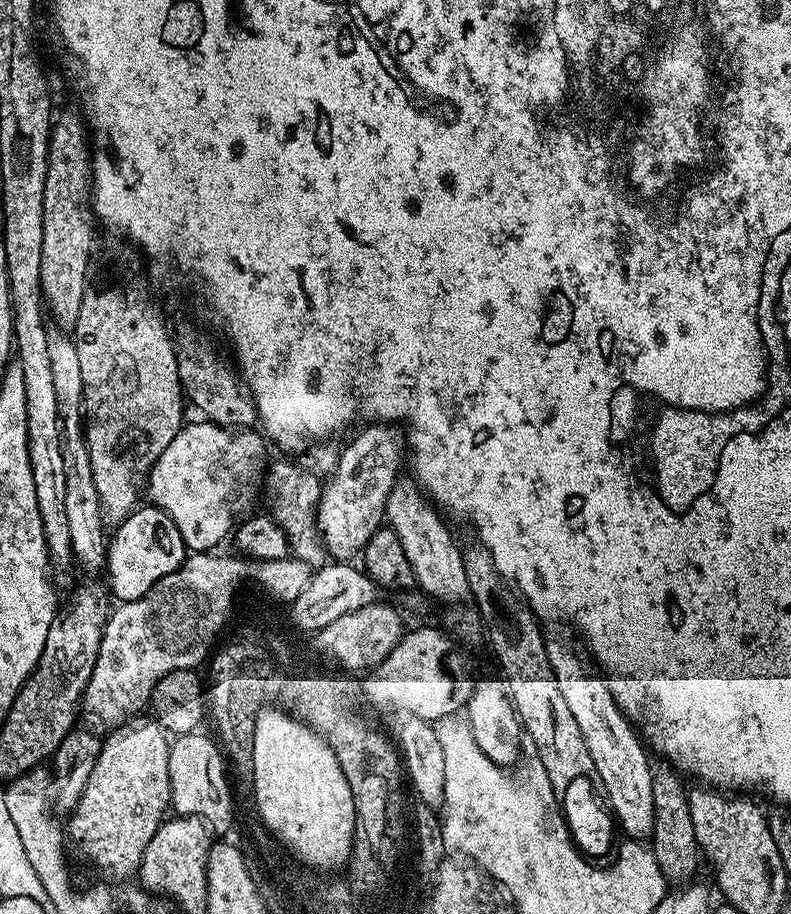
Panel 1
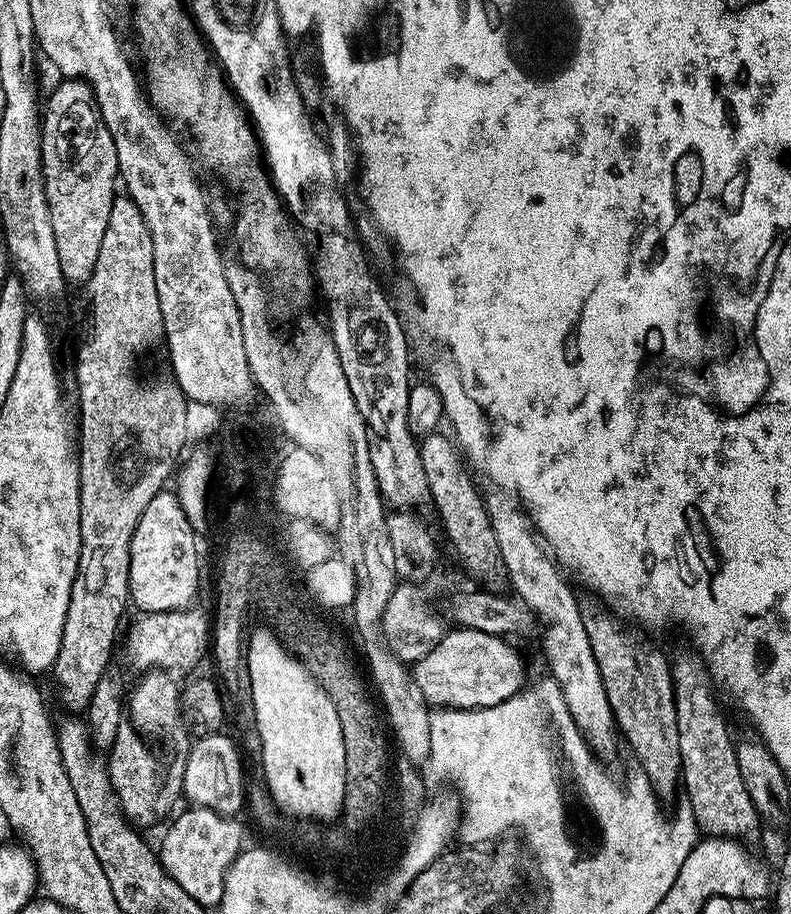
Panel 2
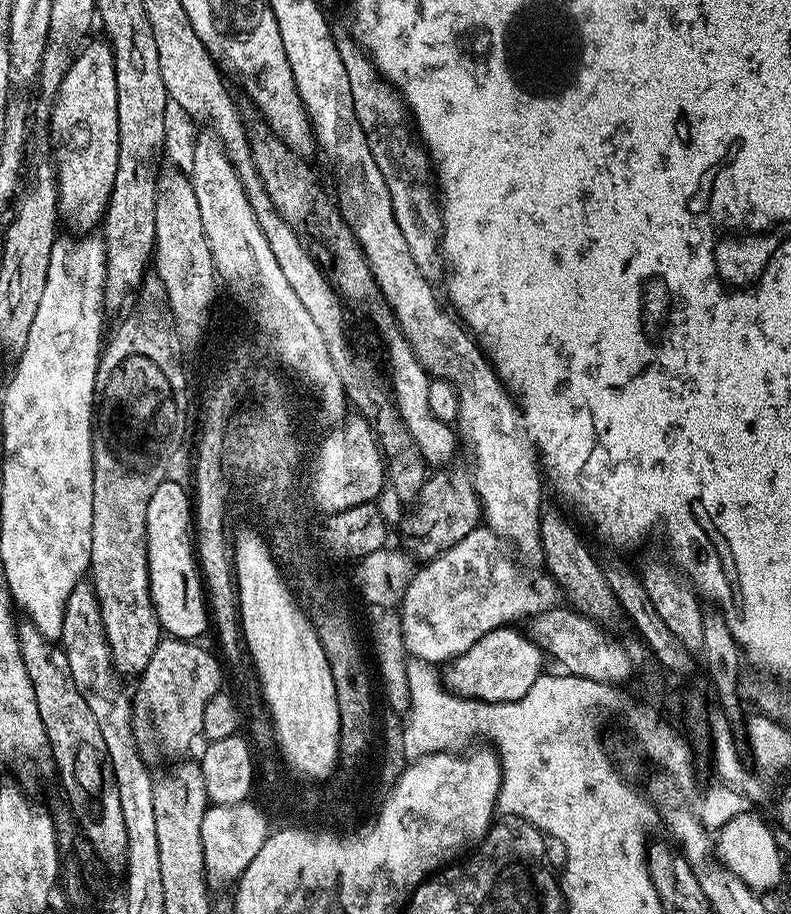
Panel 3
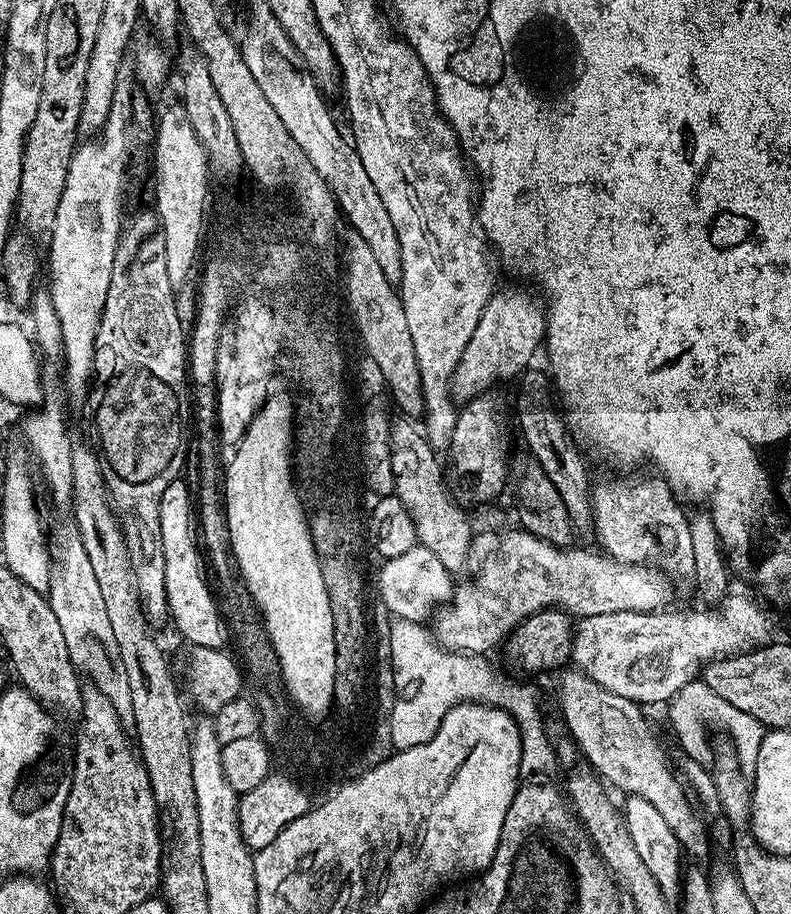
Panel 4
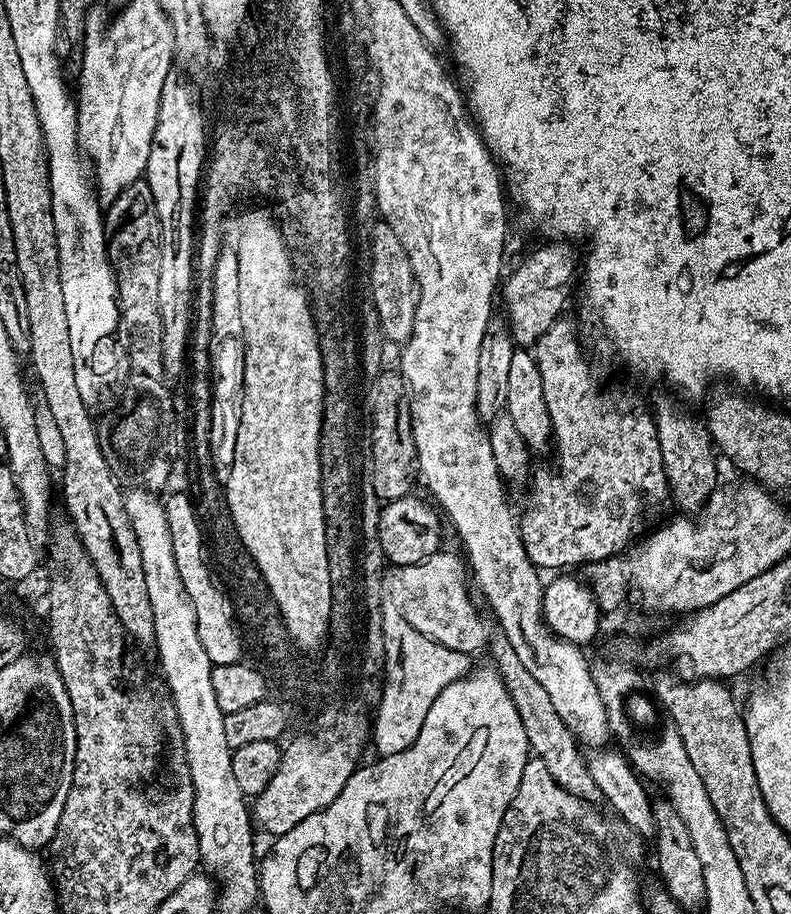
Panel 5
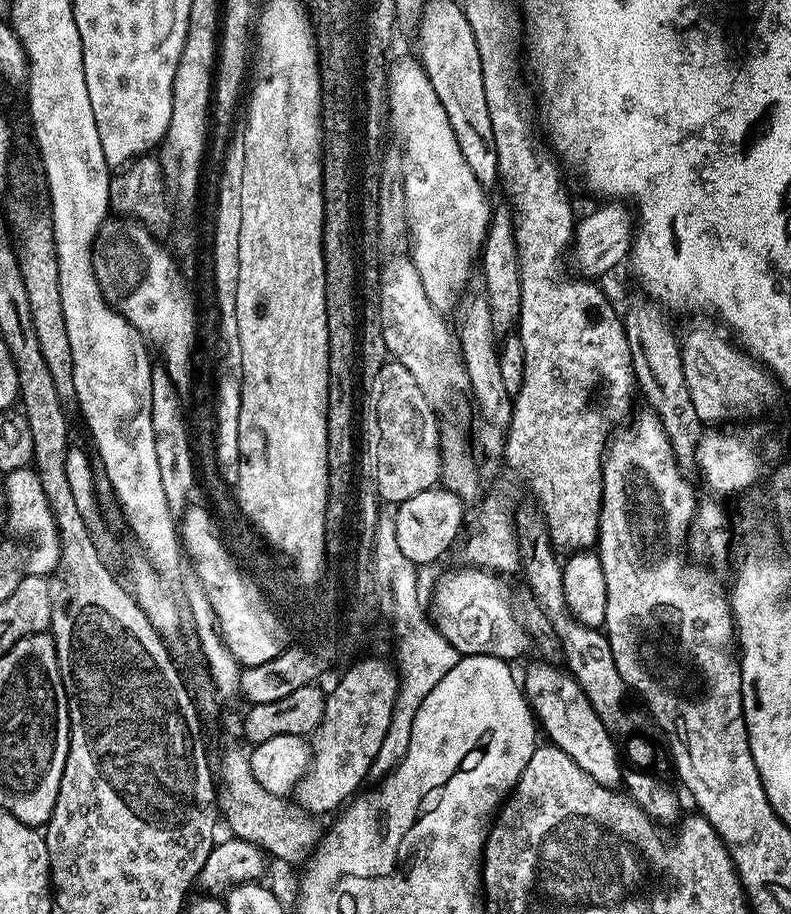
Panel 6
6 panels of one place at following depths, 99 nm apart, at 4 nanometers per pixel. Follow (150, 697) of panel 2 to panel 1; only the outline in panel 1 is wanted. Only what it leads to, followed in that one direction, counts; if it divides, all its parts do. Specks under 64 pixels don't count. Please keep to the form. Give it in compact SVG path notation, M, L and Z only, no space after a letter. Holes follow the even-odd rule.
M133 718L127 724L121 724L119 728L113 728L103 737L100 753L98 754L98 762L94 762L94 771L90 774L89 780L86 782L86 790L82 790L82 798L77 802L74 811L67 817L66 820L66 846L71 852L80 852L82 859L94 864L106 877L107 881L111 883L120 882L131 876L135 877L141 866L143 854L148 846L148 842L154 838L154 834L158 831L161 824L166 819L166 813L169 811L172 803L172 795L170 794L170 766L168 765L168 750L170 747L169 737L166 735L163 728L156 721L155 718Z

